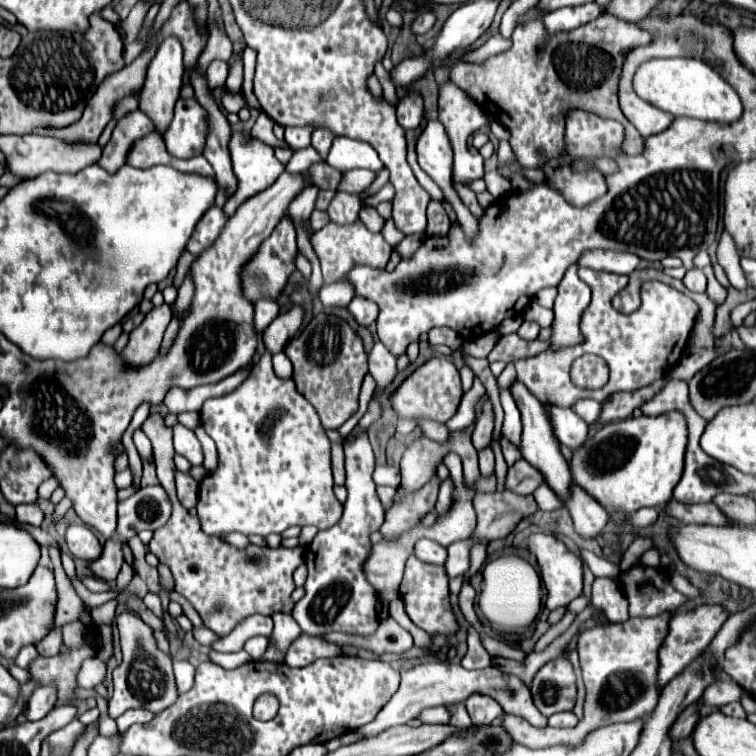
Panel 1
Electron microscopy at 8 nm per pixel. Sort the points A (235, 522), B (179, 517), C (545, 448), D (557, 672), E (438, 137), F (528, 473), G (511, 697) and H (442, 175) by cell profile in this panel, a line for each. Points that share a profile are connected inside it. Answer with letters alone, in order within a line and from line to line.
A
B
C
D
E H
F
G

